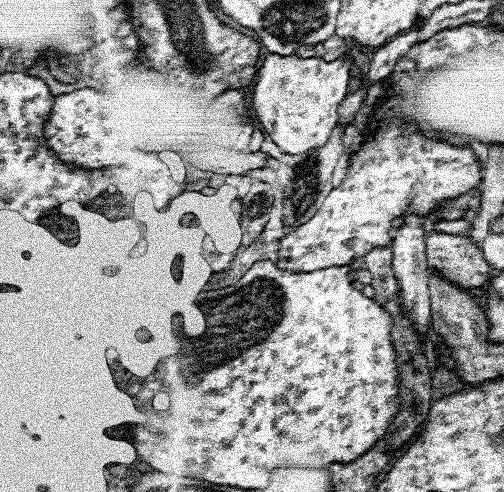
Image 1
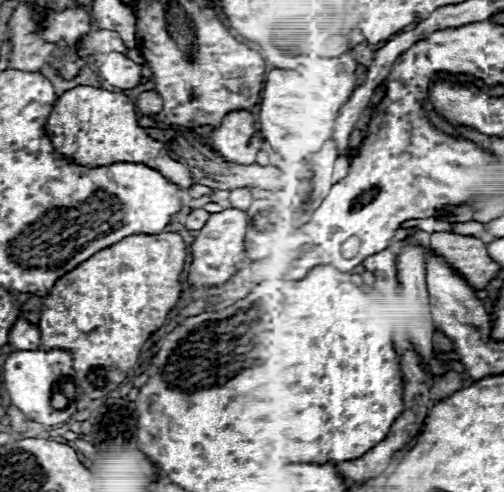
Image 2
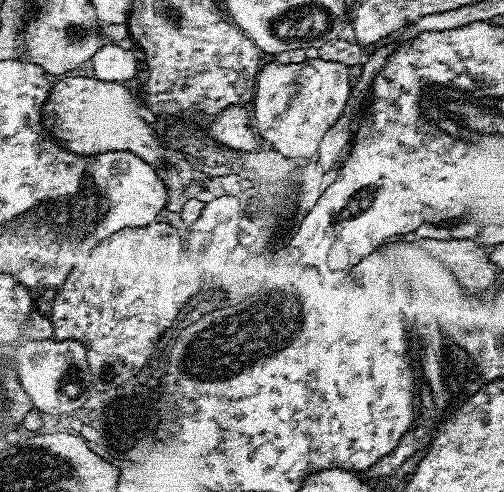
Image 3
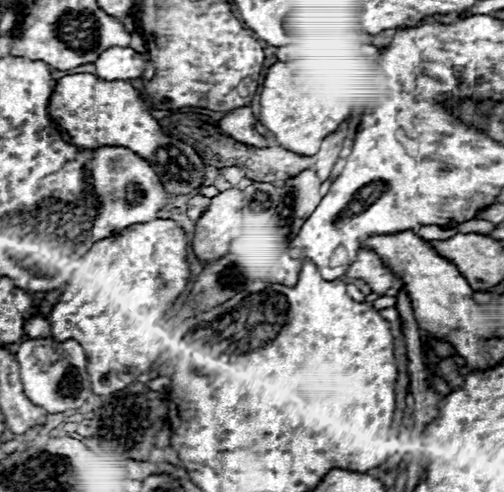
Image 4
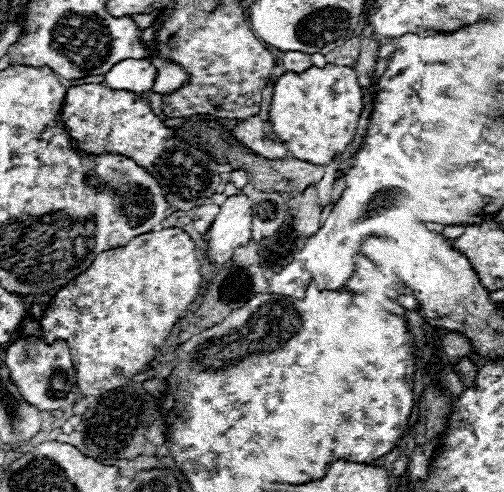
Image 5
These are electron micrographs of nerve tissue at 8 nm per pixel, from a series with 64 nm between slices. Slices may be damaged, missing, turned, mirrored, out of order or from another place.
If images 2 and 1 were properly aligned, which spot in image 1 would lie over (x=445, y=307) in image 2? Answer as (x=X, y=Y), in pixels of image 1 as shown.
(x=443, y=306)

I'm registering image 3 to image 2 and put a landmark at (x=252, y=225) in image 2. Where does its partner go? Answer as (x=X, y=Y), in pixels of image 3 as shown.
(x=241, y=216)

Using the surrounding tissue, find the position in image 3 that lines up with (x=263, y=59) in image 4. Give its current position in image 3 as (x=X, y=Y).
(x=261, y=62)

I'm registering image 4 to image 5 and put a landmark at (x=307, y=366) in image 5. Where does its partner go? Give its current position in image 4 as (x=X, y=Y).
(x=300, y=357)

